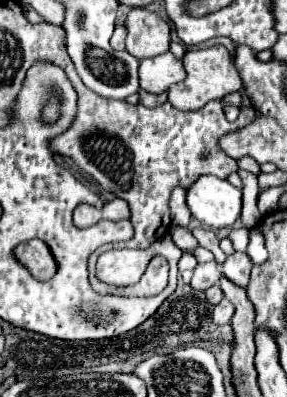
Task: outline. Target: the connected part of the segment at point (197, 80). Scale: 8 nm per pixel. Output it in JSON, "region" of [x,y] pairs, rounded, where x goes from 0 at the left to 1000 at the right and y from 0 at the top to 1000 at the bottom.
{"region":[[[739,116],[711,126],[655,126],[634,146],[648,202],[585,222],[585,257],[620,277],[690,277],[732,252],[767,252],[801,232],[843,222],[843,202],[808,161],[808,141],[780,116]]]}

